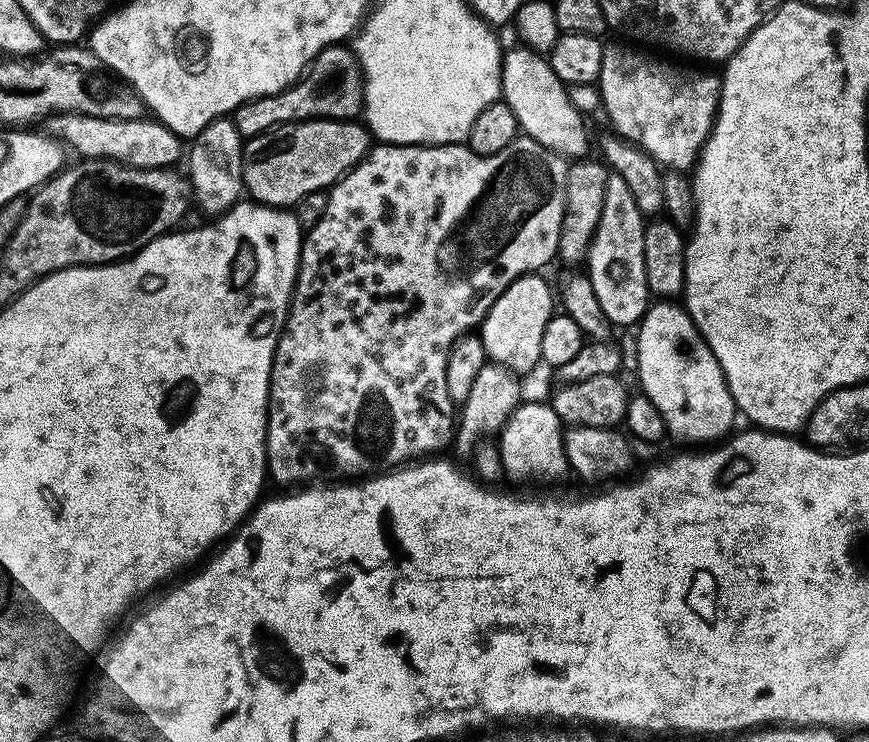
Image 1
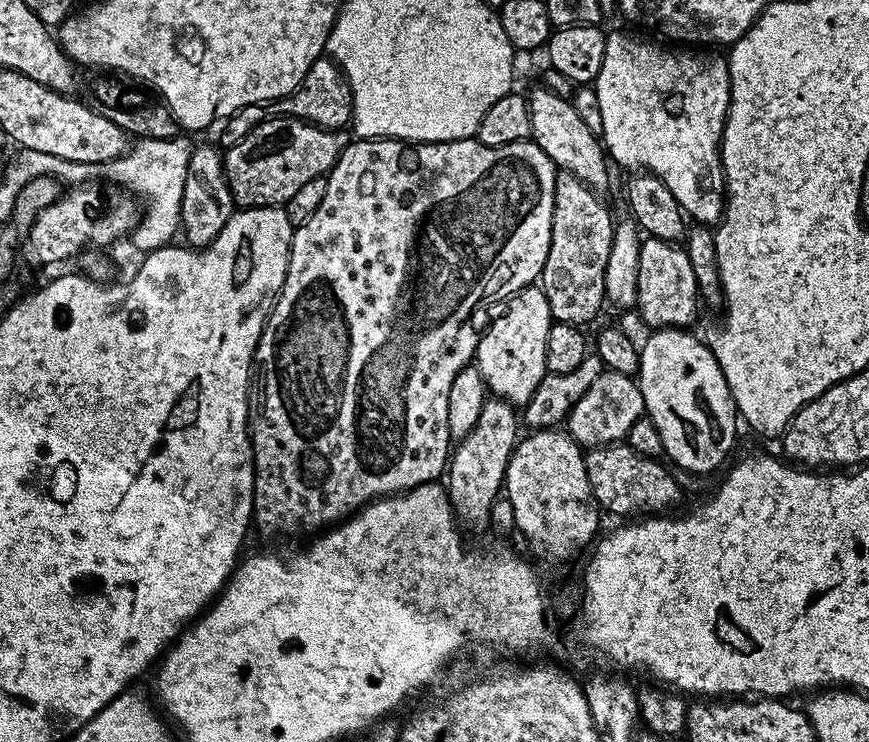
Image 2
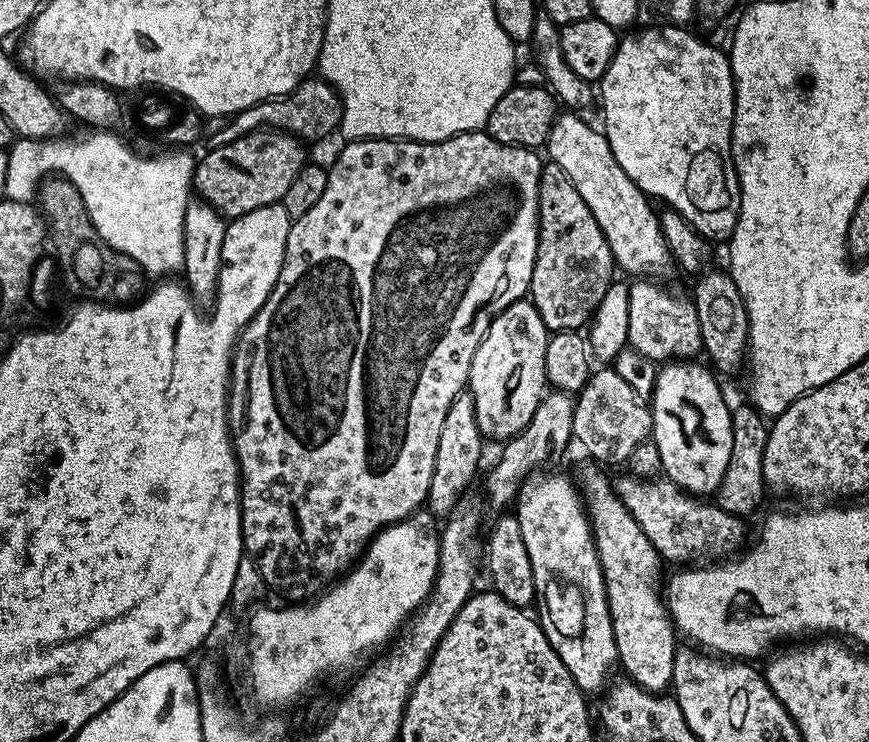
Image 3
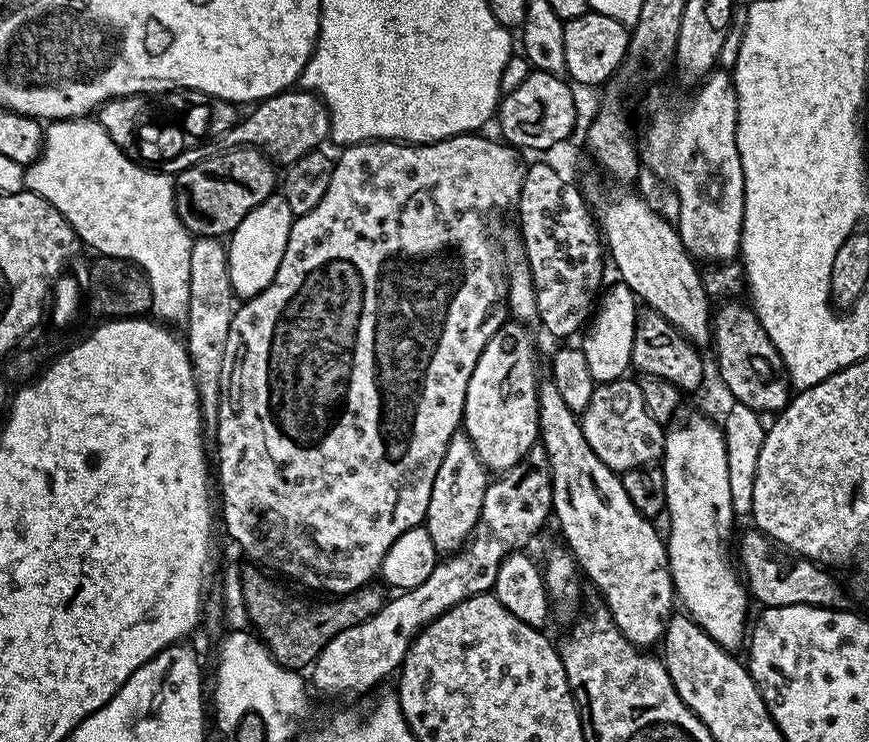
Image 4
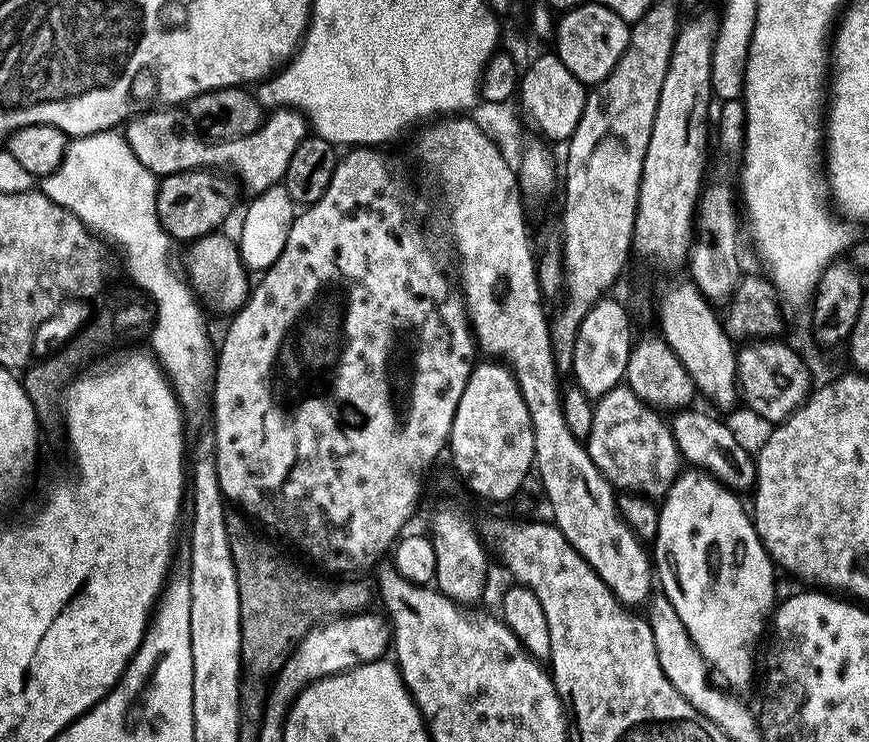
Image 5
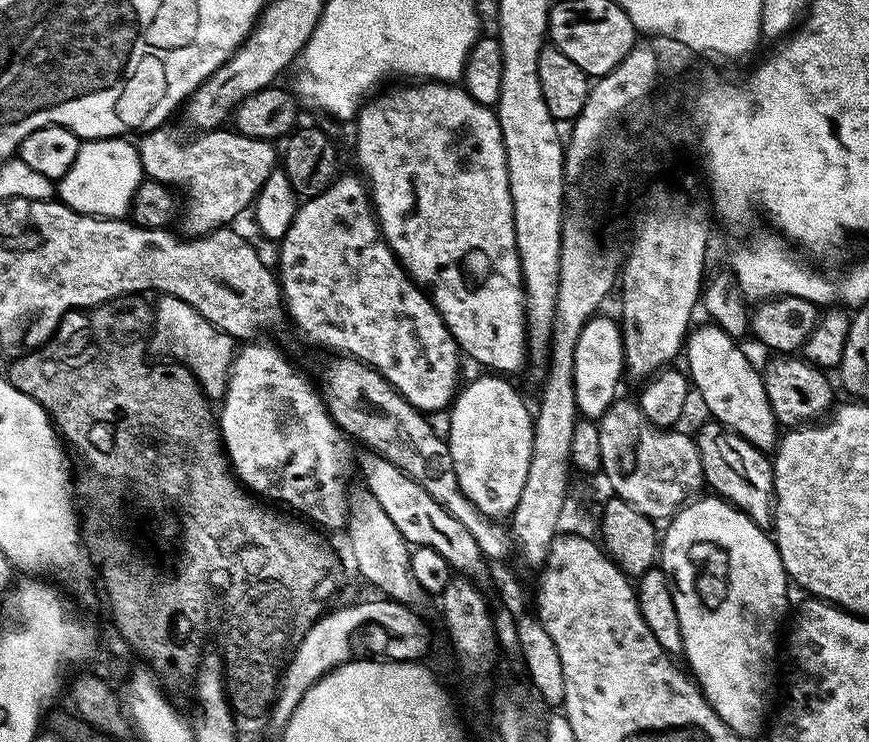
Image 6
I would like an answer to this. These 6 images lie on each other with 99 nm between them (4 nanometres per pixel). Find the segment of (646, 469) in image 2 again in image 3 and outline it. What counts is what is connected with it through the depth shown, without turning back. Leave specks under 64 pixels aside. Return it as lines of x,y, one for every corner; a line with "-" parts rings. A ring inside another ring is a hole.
631,474
613,479
613,488
616,496
619,497
623,505
626,506
631,516
638,522
640,529
646,538
650,539
657,555
663,561
678,562
677,564
687,563
688,558
696,556
712,556
708,558
723,559
735,555
746,538
746,520
741,515
728,513
715,503
693,496
692,493
685,492
678,487
672,480
660,476
655,480
639,479

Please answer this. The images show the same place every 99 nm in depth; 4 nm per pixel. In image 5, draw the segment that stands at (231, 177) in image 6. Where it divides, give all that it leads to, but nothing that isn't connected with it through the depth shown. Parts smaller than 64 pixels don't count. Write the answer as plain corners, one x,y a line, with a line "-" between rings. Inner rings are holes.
287,106
269,111
264,124
254,134
233,140
213,140
195,131
180,132
180,116
176,112
179,111
149,110
127,121
126,139
130,150
134,150
134,158
138,158
138,162
142,162
142,166
158,178
175,172
227,170
248,194
265,192
281,183
294,150
298,150
310,134
310,125
304,113

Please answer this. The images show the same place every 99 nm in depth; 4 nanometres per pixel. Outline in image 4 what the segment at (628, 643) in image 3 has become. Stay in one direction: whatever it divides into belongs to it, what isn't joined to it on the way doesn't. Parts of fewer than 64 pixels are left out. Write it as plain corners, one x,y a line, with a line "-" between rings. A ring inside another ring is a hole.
541,379
536,393
540,407
538,440
548,456
548,469
552,475
552,511
554,520
560,523
560,532
565,540
563,543
572,553
587,583
589,580
600,591
600,596
604,599
601,600
603,607
608,609
620,633
641,650
647,649
647,644
659,645
668,624
668,617
674,612
674,589
668,569
665,541
661,533
660,536
656,533
657,525
638,514
638,510
634,510
634,502
630,502
626,490
622,490
619,475
613,472
610,466
606,466
606,462
602,462
602,458
594,454
594,450
590,450
590,442
586,442
577,413
566,406
552,379

